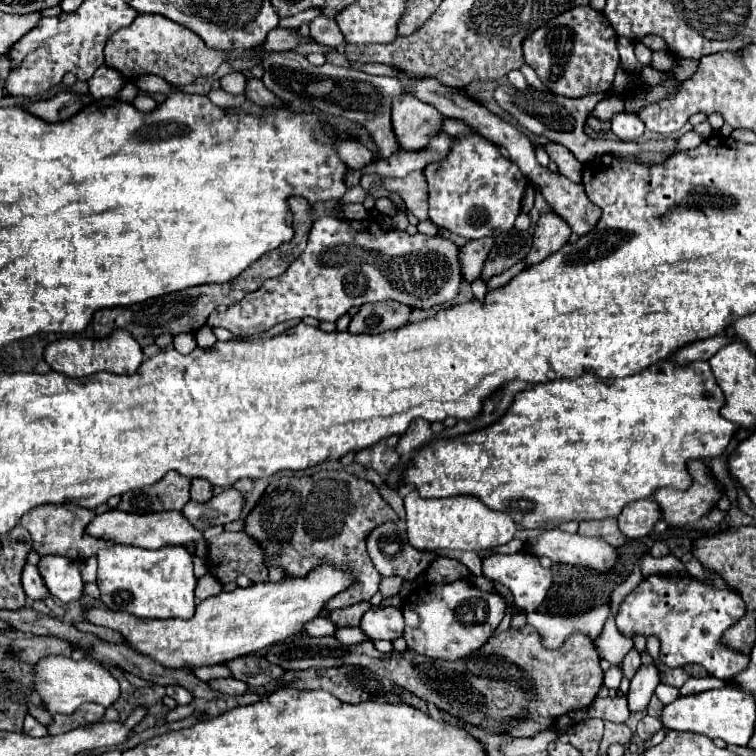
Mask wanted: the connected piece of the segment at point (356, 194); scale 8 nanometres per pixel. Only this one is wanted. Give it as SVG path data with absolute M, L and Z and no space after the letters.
M356 185L356 187L348 189L348 193L344 195L344 201L352 201L352 203L364 203L368 195L370 195L370 191L368 191L368 189L362 189L360 185Z

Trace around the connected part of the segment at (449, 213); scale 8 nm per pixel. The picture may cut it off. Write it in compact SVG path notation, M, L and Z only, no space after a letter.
M462 135L444 161L432 163L424 169L430 187L430 221L466 239L496 237L514 227L522 211L522 197L528 179L520 167L502 157L500 151L480 135Z

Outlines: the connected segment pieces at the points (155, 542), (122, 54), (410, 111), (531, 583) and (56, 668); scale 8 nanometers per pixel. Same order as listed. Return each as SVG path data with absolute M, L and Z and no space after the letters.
M112 509L102 515L96 515L86 531L94 537L100 537L100 539L110 539L120 545L134 545L134 547L142 547L142 549L162 549L168 545L188 545L188 543L198 543L204 539L202 531L198 531L180 511L134 515L134 513L124 513L124 511Z
M138 15L132 25L114 33L104 49L106 65L120 71L126 79L140 75L158 75L176 87L192 83L200 75L214 75L222 63L228 63L230 57L224 57L218 49L208 49L196 33L162 15Z
M400 95L392 103L392 125L402 149L420 151L442 131L444 115L412 95Z
M520 551L520 553L514 553L514 555L492 555L492 557L486 557L482 561L482 571L488 579L494 579L494 581L500 581L502 585L506 585L512 595L514 595L514 601L516 601L516 607L524 613L530 613L530 611L536 611L542 601L546 599L546 593L552 585L552 573L550 569L544 569L538 561L536 555L528 553L528 551Z
M44 657L38 661L36 691L46 703L46 709L54 713L74 713L84 703L98 703L106 709L112 707L120 697L120 685L112 673L94 659L74 661L70 657Z

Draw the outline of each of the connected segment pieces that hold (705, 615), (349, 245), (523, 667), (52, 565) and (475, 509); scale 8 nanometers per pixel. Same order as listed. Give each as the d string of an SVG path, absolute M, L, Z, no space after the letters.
M648 577L638 585L620 605L616 615L616 625L622 635L632 637L636 633L648 637L656 635L660 639L660 659L668 667L682 665L702 665L716 679L730 679L746 669L750 657L734 653L732 649L724 649L720 643L722 633L738 623L746 613L744 601L738 593L730 589L716 589L702 585L696 577Z
M322 217L320 221L314 223L308 245L304 253L292 261L292 265L274 279L264 281L264 285L246 295L240 303L228 307L226 313L212 311L206 325L208 327L222 327L228 329L234 337L238 339L248 339L254 335L260 335L274 325L290 319L302 319L302 317L314 317L318 321L338 321L348 309L352 307L362 307L364 303L378 303L378 301L400 301L410 307L418 309L430 309L442 303L448 303L458 295L460 289L460 263L458 263L458 247L442 239L440 235L436 237L422 237L422 233L408 235L406 231L384 231L374 219L366 221L340 221L336 217Z
M530 625L522 629L508 629L500 635L490 637L480 649L472 651L468 657L456 659L456 661L444 661L444 659L430 659L424 655L418 655L416 651L392 651L392 653L380 653L370 641L356 645L356 647L346 647L338 643L336 637L292 637L284 641L282 645L272 645L266 651L266 659L274 665L280 665L282 669L308 669L308 667L340 667L340 665L360 665L370 671L374 671L380 677L386 677L390 681L396 681L404 689L412 691L414 695L422 697L428 703L434 703L436 707L450 711L454 715L460 715L462 719L482 725L488 731L498 731L498 733L510 733L512 737L534 737L538 731L550 729L550 725L560 717L566 715L568 711L588 707L604 679L604 671L600 669L600 655L590 637L584 637L582 633L574 633L560 645L560 649L546 649L540 641L540 633L532 629Z
M48 555L40 559L38 571L52 597L64 603L78 601L82 597L84 581L80 577L80 569L76 561L70 561L60 555Z
M416 489L404 497L408 541L416 549L464 549L482 551L500 547L512 541L516 524L506 513L492 513L486 505L480 505L476 497L450 497L450 499L422 499Z

